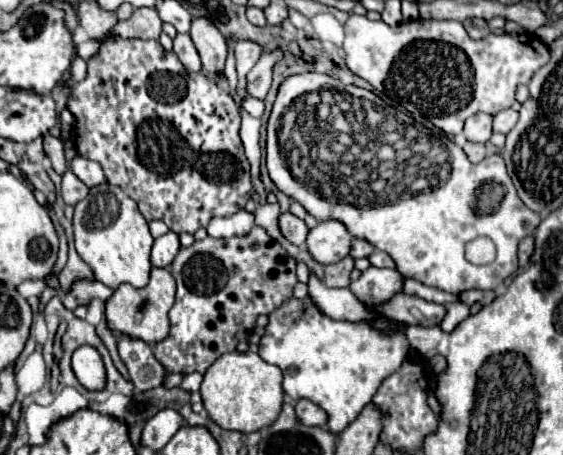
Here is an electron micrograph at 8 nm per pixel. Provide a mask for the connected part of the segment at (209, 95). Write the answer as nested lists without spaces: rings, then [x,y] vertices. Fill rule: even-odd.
[[[105,40],[87,66],[87,78],[75,84],[67,100],[75,116],[77,154],[99,162],[107,182],[133,198],[149,222],[163,220],[175,234],[195,234],[213,216],[229,216],[245,208],[253,184],[239,138],[241,116],[235,100],[223,88],[201,72],[187,72],[177,54],[163,50],[157,40]]]

